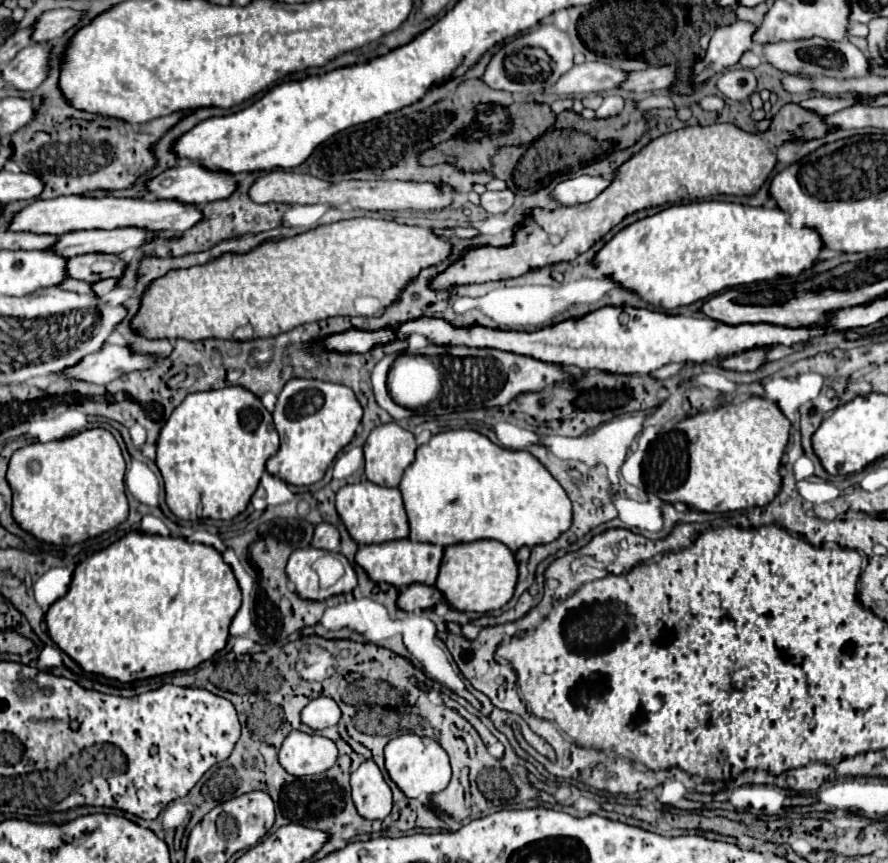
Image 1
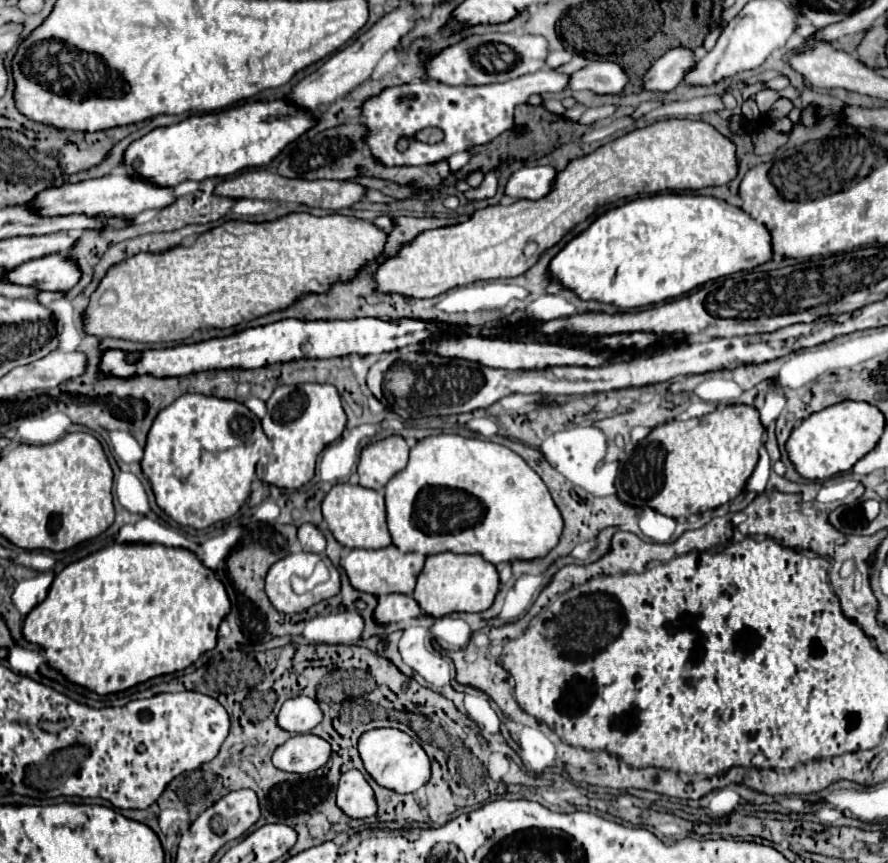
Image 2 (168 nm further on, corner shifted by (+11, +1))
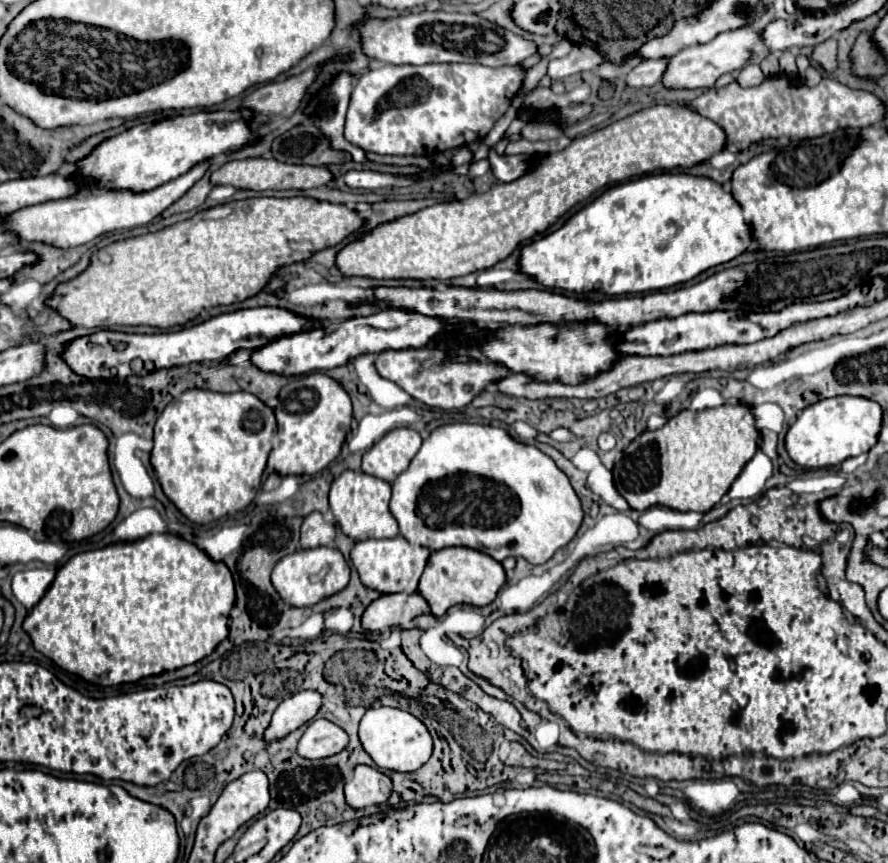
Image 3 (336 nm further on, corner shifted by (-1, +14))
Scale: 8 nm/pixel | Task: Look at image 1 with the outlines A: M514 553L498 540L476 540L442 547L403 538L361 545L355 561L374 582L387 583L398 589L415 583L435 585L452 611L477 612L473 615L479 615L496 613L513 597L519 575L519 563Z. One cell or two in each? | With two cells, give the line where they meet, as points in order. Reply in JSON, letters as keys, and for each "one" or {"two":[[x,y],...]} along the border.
{"A":{"two":[[445,547],[439,566],[435,584]]}}

